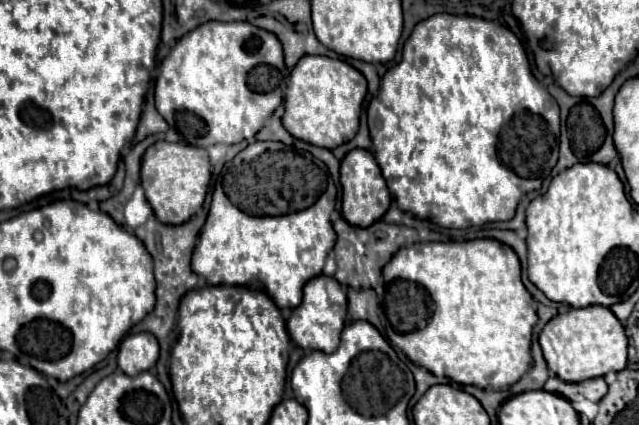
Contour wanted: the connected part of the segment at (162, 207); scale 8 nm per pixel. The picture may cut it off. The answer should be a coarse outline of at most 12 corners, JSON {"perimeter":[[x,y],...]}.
{"perimeter":[[156,142],[142,158],[142,188],[164,224],[204,204],[204,148]]}

